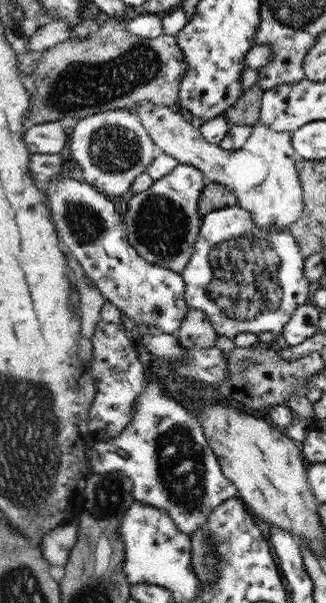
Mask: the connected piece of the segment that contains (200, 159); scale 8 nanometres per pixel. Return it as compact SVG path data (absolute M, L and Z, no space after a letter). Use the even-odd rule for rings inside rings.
M147 101L137 105L136 111L158 151L176 158L181 164L197 167L203 171L207 182L216 182L232 190L238 205L252 214L257 227L269 232L277 227L289 227L301 218L304 190L295 168L297 152L292 147L292 133L289 131L275 132L258 121L240 149L227 150L209 142L177 108Z

